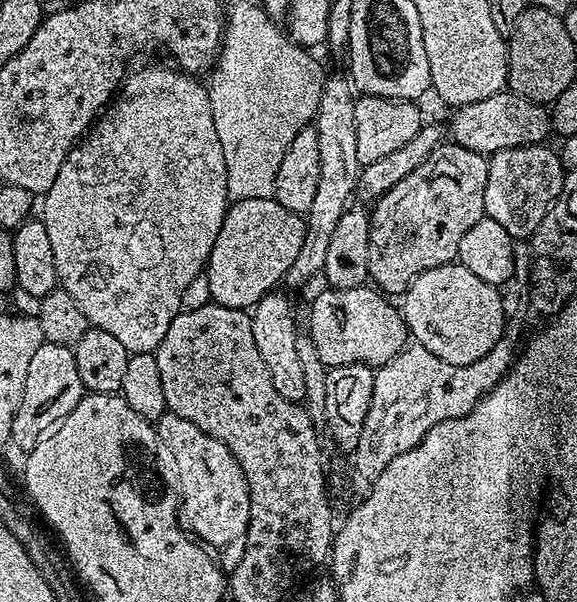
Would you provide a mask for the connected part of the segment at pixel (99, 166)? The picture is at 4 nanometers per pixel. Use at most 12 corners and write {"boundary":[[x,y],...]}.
{"boundary":[[126,75],[43,196],[60,287],[156,353],[219,238],[208,87]]}

